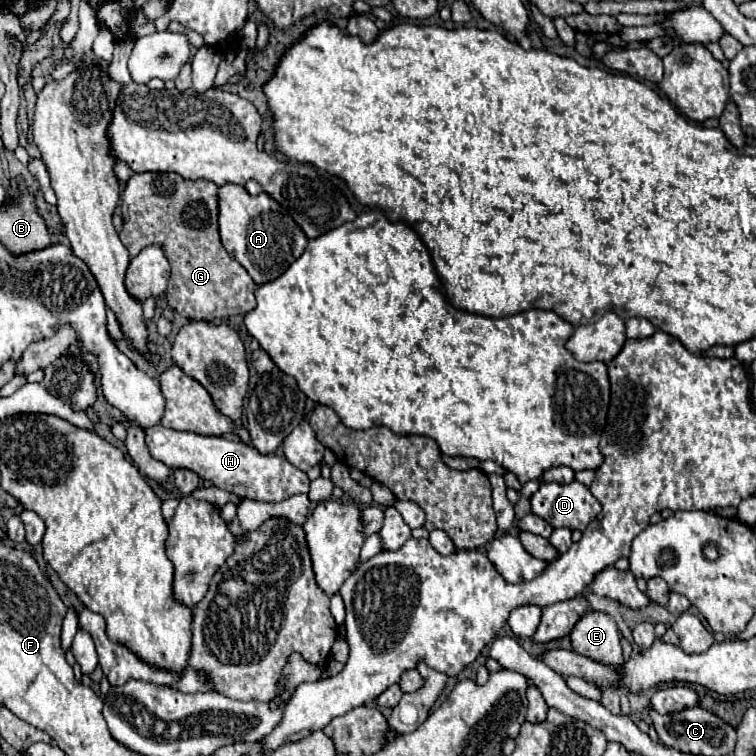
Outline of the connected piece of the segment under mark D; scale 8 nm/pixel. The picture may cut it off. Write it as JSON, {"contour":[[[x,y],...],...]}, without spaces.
{"contour":[[[541,483],[531,497],[531,511],[545,517],[553,527],[583,531],[601,511],[601,503],[583,483]]]}

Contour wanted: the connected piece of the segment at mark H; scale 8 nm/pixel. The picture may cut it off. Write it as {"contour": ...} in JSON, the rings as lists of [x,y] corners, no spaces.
{"contour":[[[163,425],[147,427],[145,431],[145,443],[153,459],[165,463],[169,469],[189,469],[197,473],[201,479],[213,481],[215,487],[231,491],[239,495],[241,499],[255,499],[255,501],[269,501],[279,503],[283,499],[289,499],[297,493],[309,491],[309,479],[307,473],[291,465],[285,457],[279,455],[263,455],[255,451],[255,447],[233,441],[225,437],[209,437],[189,431],[171,431]]]}

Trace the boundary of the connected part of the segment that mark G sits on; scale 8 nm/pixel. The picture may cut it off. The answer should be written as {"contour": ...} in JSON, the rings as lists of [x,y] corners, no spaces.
{"contour":[[[135,173],[121,195],[123,231],[119,233],[129,255],[149,245],[161,245],[171,272],[165,299],[187,319],[227,319],[245,315],[255,307],[255,283],[249,273],[229,257],[219,239],[219,187],[207,179],[189,181],[179,173]]]}

